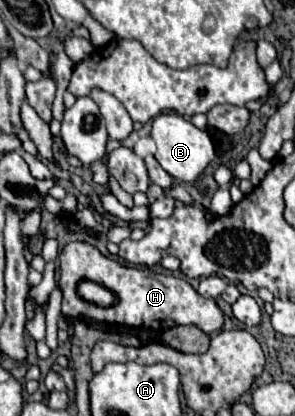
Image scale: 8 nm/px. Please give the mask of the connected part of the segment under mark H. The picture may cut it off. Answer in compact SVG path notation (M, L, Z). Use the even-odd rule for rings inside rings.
M69 242L61 250L59 256L59 288L63 292L63 308L61 314L65 318L85 318L95 322L109 322L121 326L147 326L153 330L167 330L179 324L193 324L205 334L219 332L223 328L223 312L215 304L213 298L203 298L197 290L183 278L175 278L171 274L157 274L149 268L129 268L119 262L101 256L97 248L85 242ZM81 280L93 280L107 290L111 290L117 298L117 304L101 308L95 306L81 296L77 296L77 284Z

